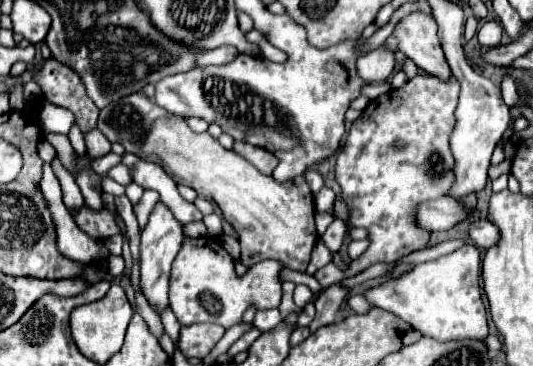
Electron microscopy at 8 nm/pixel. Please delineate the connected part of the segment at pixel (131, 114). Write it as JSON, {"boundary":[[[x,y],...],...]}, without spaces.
{"boundary":[[[142,93],[124,97],[124,99],[120,99],[120,105],[108,105],[104,111],[100,111],[98,129],[108,137],[110,143],[122,143],[122,147],[128,153],[134,153],[144,161],[160,163],[160,167],[174,179],[174,183],[192,187],[200,197],[214,199],[216,205],[220,207],[224,219],[238,233],[238,241],[242,247],[240,259],[246,267],[252,267],[262,259],[278,259],[288,269],[304,271],[308,267],[310,253],[318,241],[318,235],[316,235],[316,225],[314,225],[314,197],[312,197],[312,191],[310,191],[304,175],[298,175],[284,183],[278,183],[278,181],[274,181],[274,177],[268,177],[268,175],[258,177],[258,169],[252,163],[248,163],[234,151],[226,151],[208,133],[190,131],[184,117],[164,111],[154,101],[144,97]]]}

